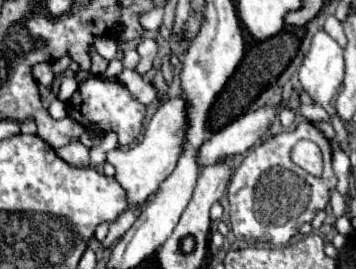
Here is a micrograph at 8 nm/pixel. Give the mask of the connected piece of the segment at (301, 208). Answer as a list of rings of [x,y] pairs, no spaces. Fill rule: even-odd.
[[[301,120],[295,130],[275,134],[271,140],[263,142],[253,152],[249,152],[235,170],[229,184],[231,230],[235,230],[233,234],[245,242],[253,240],[259,244],[273,244],[273,246],[287,244],[297,234],[301,224],[311,222],[317,216],[317,212],[325,210],[329,204],[329,190],[335,188],[337,184],[337,178],[331,170],[331,154],[333,154],[331,142],[309,120]],[[303,138],[313,140],[323,152],[325,168],[321,178],[307,174],[289,158],[291,148]]]

